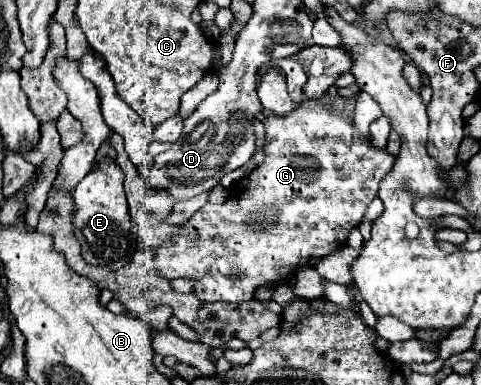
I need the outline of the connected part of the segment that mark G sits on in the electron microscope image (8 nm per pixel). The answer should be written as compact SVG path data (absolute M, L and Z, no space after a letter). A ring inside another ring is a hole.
M322 104L314 106L314 108L298 108L298 110L292 110L288 118L276 118L276 116L268 116L264 120L264 126L266 126L266 142L264 142L264 162L260 162L246 178L242 178L238 184L232 186L230 190L230 196L223 204L204 204L202 208L198 208L194 212L194 216L182 224L180 232L176 236L172 236L170 240L166 240L156 252L154 252L154 270L158 276L166 278L166 280L174 280L174 278L190 278L194 280L194 294L198 300L202 302L228 302L228 304L240 304L240 302L248 302L254 298L254 292L260 288L260 286L268 286L268 288L276 288L276 286L284 286L288 284L288 276L294 274L294 272L300 272L304 268L316 268L318 260L322 260L324 256L332 254L334 250L342 248L348 240L348 234L350 230L362 220L364 212L366 212L366 206L372 202L372 198L376 198L378 194L378 184L380 180L390 172L390 168L394 166L394 156L388 154L386 150L378 150L378 148L372 148L370 142L364 142L364 138L360 138L356 134L356 128L354 128L354 122L344 114L344 112L336 112L336 110L328 110L324 108ZM266 210L268 210L268 226L252 226L252 218L254 214L260 214L260 216L266 216Z

